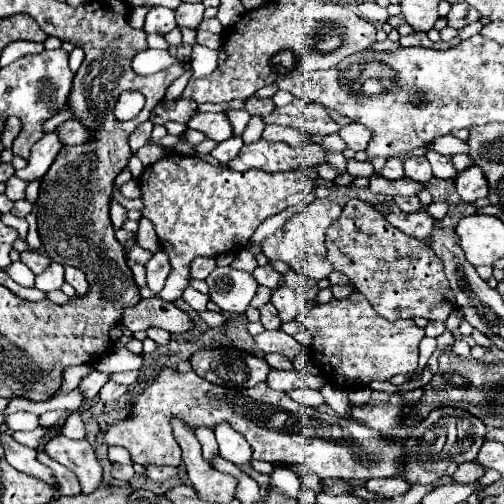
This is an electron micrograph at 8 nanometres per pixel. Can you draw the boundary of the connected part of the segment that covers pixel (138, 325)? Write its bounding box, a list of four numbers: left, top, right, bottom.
[120,295,192,335]

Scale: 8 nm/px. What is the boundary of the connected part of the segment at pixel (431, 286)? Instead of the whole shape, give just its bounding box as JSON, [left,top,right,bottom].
[326,199,456,321]

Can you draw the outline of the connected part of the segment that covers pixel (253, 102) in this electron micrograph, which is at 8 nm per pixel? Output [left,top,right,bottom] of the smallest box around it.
[246,97,276,117]

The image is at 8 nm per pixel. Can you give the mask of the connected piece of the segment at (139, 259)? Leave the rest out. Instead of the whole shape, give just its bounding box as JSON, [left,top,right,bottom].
[128,243,152,265]

